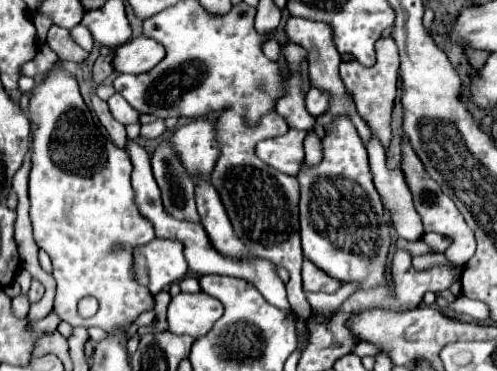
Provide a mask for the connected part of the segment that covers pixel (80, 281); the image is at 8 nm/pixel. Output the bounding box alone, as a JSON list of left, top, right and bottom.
[29,62,155,330]

